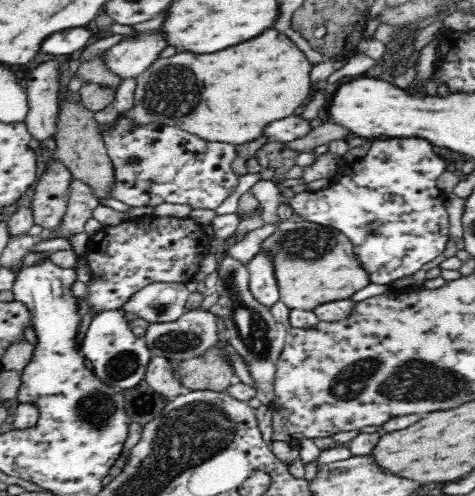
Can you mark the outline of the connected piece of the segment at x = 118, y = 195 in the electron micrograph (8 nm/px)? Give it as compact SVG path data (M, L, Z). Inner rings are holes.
M126 114L108 123L101 135L113 166L108 197L126 206L156 206L168 202L216 209L237 186L237 174L230 167L236 156L234 145L226 141L207 141L176 126L138 125ZM130 156L139 158L136 166L126 165Z

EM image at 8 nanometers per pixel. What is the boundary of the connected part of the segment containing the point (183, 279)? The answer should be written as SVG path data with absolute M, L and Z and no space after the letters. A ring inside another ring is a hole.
M152 215L102 226L89 235L89 245L83 259L92 275L85 282L86 298L75 298L77 312L86 308L98 315L106 310L120 310L135 292L151 282L187 283L198 272L200 262L206 256L200 245L204 237L202 225L190 215Z

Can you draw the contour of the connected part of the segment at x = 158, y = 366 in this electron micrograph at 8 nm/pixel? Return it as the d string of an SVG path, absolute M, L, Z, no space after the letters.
M153 356L146 368L145 381L168 403L174 402L177 396L182 395L184 388L172 373L170 361L161 356Z

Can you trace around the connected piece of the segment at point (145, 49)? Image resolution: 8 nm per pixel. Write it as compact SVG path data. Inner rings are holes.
M160 34L122 39L105 52L103 65L122 81L135 79L159 59L162 48L166 48L166 42Z

